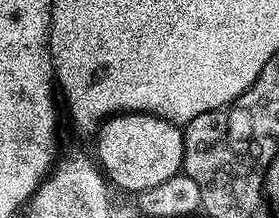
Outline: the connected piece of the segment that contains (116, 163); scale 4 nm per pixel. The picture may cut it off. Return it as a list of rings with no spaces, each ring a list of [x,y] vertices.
[[[120,113],[104,119],[94,143],[94,154],[104,176],[123,191],[138,193],[153,189],[153,185],[161,185],[161,181],[180,174],[183,166],[182,130],[156,115]]]

